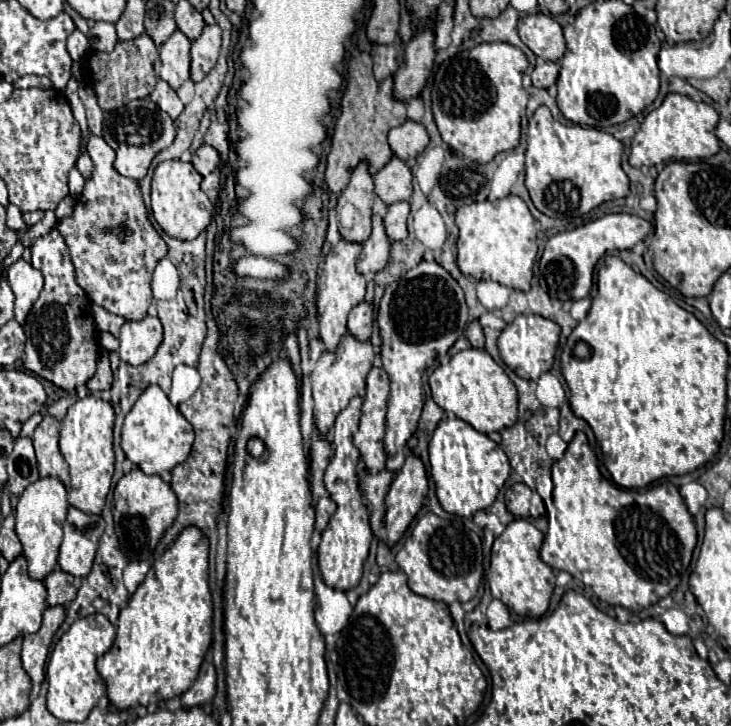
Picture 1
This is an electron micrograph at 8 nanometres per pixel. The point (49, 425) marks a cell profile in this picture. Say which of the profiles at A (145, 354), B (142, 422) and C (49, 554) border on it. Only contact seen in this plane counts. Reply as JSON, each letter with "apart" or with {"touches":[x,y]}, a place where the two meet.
{"A":"apart","B":"apart","C":{"touches":[57,478]}}

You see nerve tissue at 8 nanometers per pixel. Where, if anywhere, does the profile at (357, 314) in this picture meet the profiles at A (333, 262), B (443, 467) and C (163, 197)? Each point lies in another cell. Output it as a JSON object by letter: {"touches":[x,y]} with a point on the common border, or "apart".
{"A":{"touches":[349,313]},"B":"apart","C":"apart"}

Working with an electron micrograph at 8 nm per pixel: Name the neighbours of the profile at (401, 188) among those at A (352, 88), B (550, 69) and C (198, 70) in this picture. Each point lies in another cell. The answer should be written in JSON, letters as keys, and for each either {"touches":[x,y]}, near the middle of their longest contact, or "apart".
{"A":{"touches":[384,165]},"B":"apart","C":"apart"}

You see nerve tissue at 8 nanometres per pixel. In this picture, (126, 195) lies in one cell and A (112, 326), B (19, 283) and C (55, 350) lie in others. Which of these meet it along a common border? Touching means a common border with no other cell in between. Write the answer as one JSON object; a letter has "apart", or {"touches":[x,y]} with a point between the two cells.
{"A":{"touches":[108,311]},"B":"apart","C":{"touches":[72,264]}}

